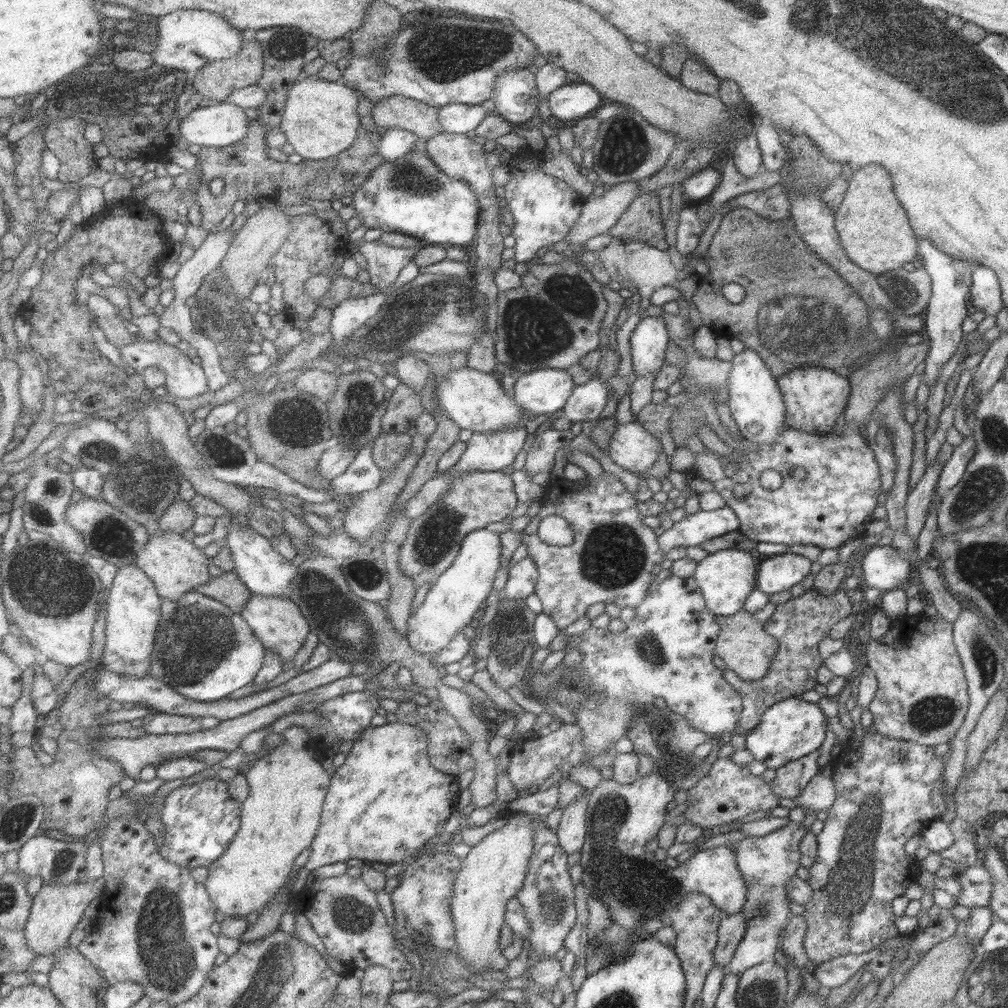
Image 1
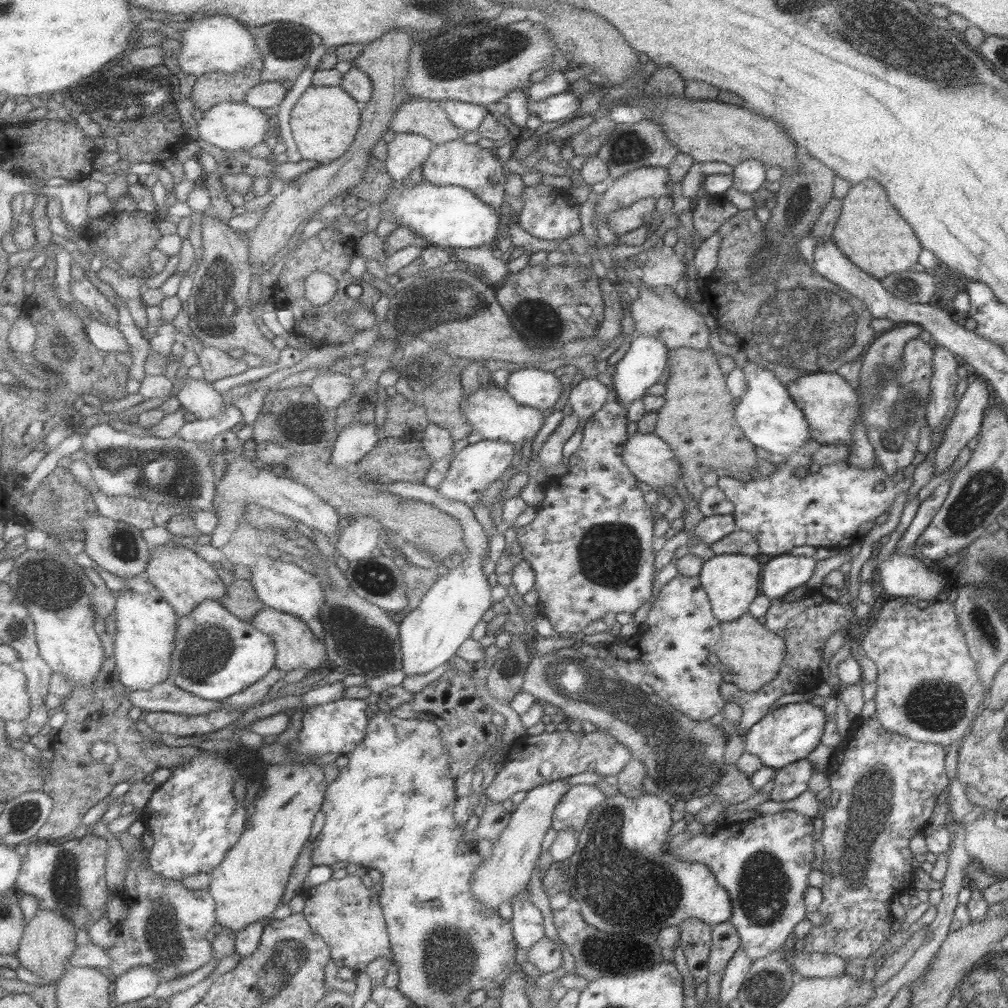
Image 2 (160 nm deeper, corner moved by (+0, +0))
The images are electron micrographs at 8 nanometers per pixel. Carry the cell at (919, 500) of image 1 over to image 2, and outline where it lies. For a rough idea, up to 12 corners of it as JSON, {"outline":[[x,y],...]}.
{"outline":[[971,374],[935,450],[933,477],[978,436],[986,380]]}

